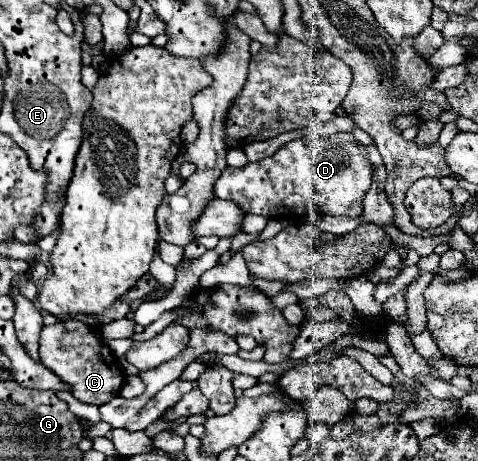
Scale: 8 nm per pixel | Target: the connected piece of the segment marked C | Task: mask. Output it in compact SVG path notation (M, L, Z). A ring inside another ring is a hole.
M58 321L54 325L46 325L40 333L40 359L42 365L58 375L70 387L70 393L82 403L108 403L120 393L126 379L108 345L104 345L96 337L94 329L82 321Z

